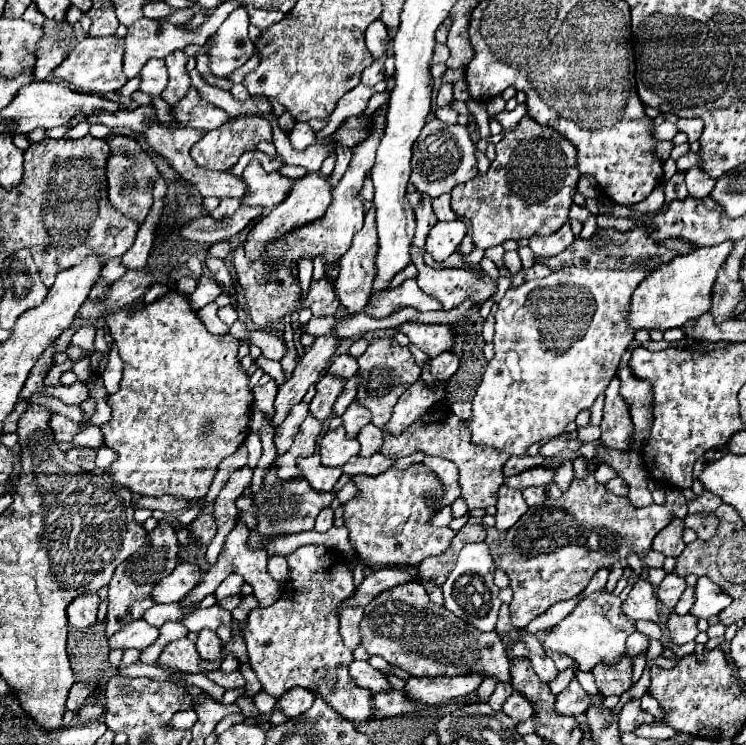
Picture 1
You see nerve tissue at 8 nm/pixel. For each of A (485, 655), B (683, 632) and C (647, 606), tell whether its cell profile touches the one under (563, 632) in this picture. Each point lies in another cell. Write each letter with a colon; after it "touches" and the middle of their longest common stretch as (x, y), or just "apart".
A: apart
B: apart
C: touches (626, 614)

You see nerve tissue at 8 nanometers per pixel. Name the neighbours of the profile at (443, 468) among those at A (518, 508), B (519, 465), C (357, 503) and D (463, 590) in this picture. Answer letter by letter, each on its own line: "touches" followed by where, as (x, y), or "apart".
A: apart
B: apart
C: touches (441, 482)
D: apart

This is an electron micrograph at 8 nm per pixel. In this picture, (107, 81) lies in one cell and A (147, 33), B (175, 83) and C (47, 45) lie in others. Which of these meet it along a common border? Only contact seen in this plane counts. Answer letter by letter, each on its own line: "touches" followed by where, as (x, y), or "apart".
A: touches (122, 60)
B: apart
C: touches (59, 63)

